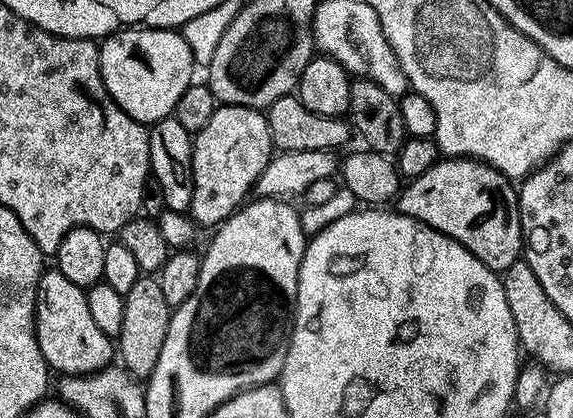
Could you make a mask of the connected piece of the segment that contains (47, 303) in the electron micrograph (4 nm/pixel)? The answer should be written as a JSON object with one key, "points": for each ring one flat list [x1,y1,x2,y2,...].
{"points":[[45,271,37,288,35,328,39,351,50,370,61,375,97,373,114,360,115,345,111,337,99,329,87,305,86,290,71,283,63,274]]}

